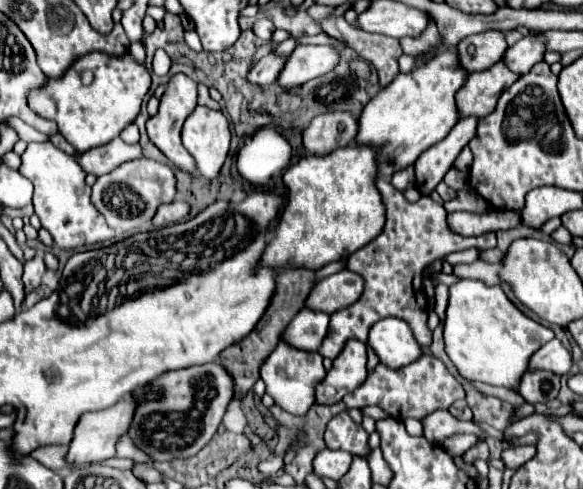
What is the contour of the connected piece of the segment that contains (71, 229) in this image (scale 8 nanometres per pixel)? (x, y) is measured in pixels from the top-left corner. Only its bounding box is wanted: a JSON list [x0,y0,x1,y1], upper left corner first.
[18,141,114,249]

